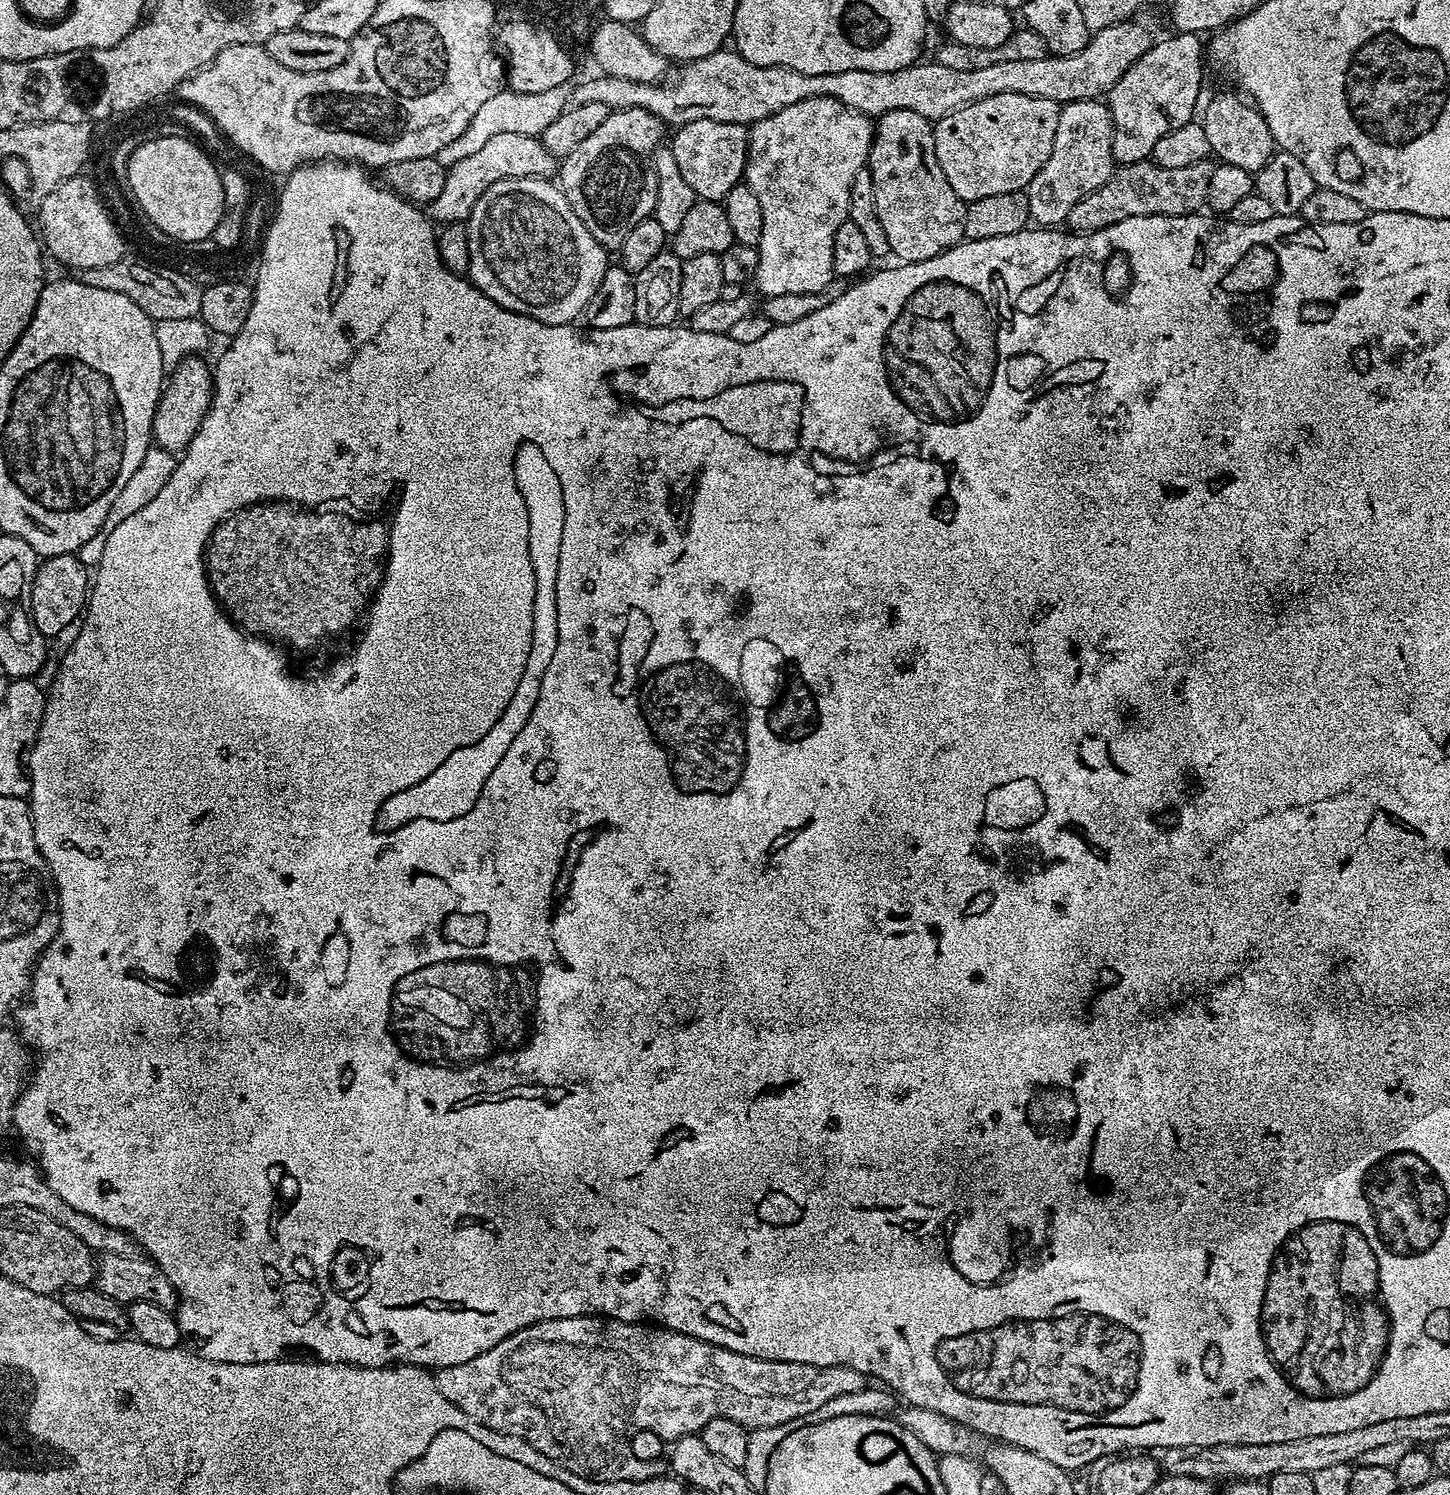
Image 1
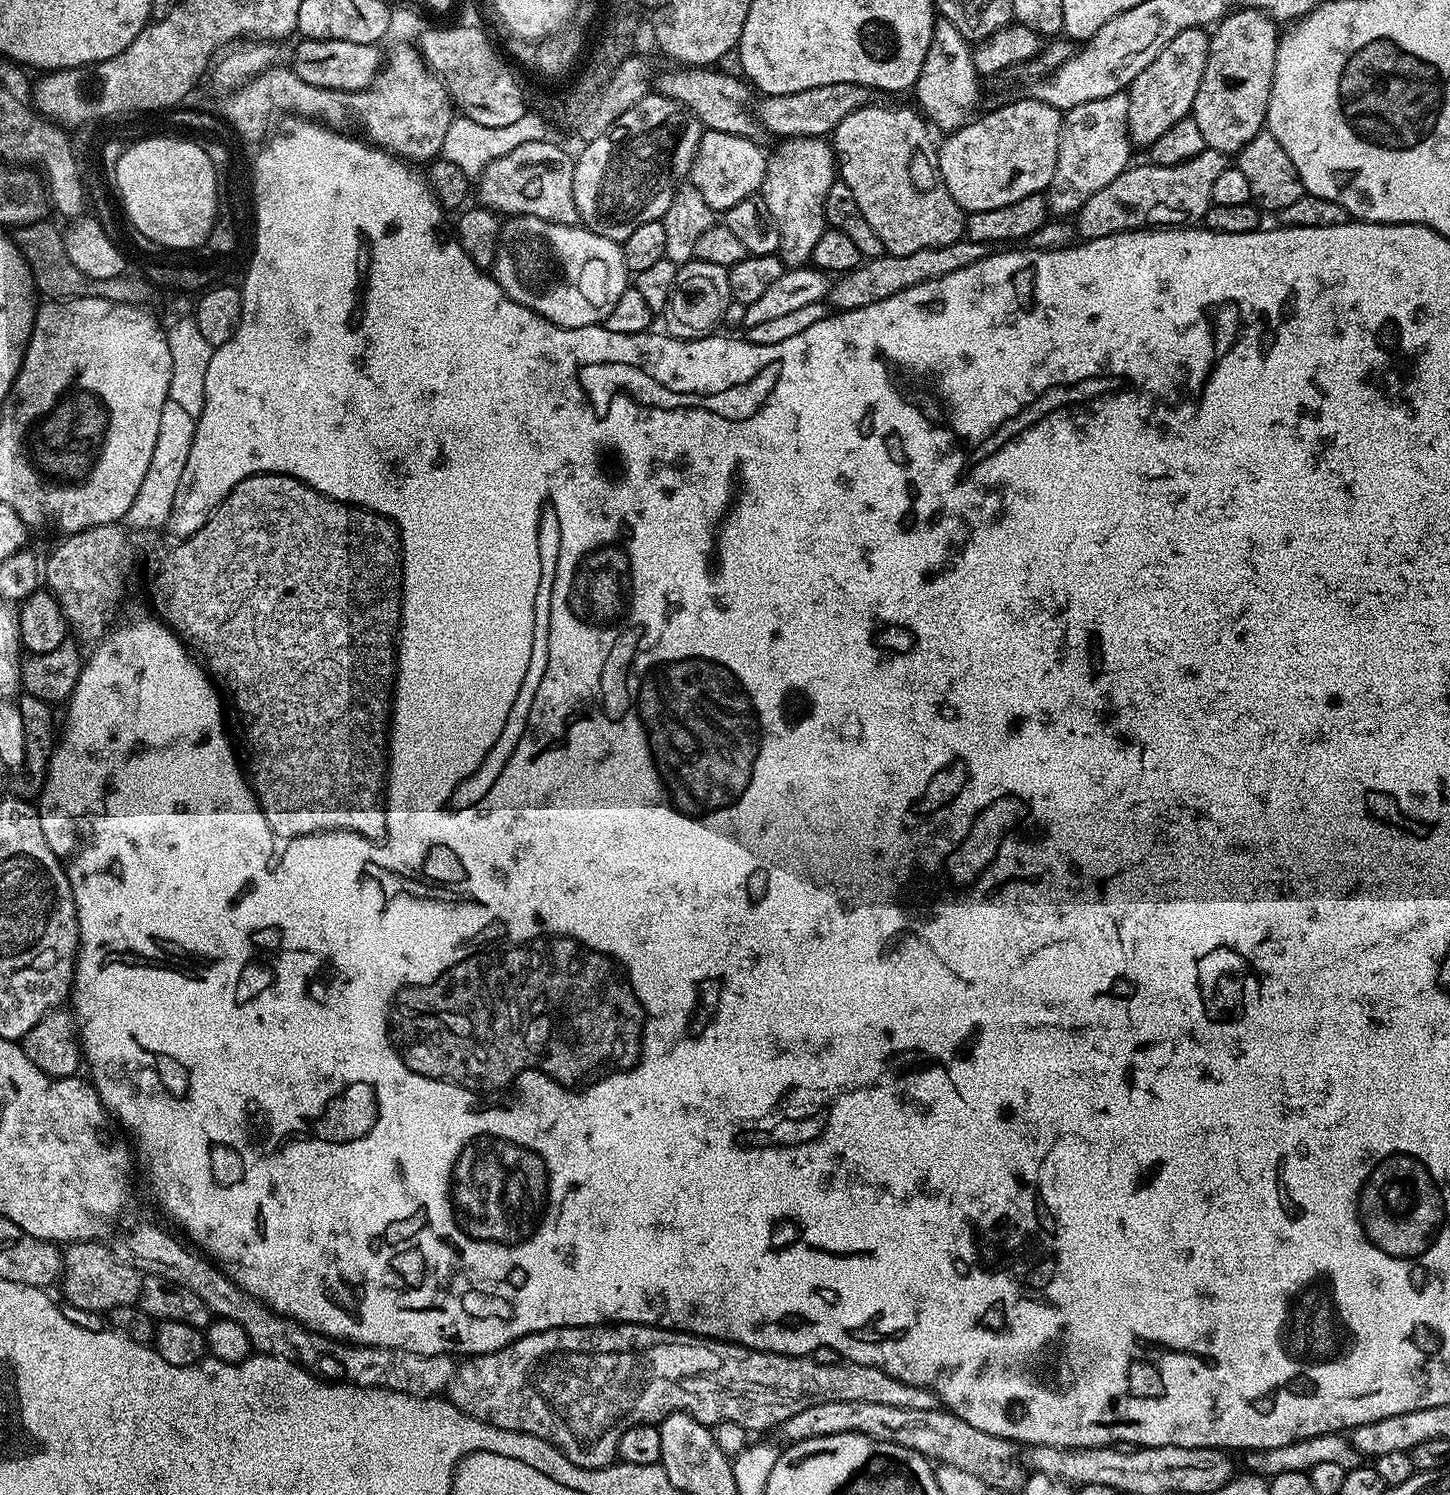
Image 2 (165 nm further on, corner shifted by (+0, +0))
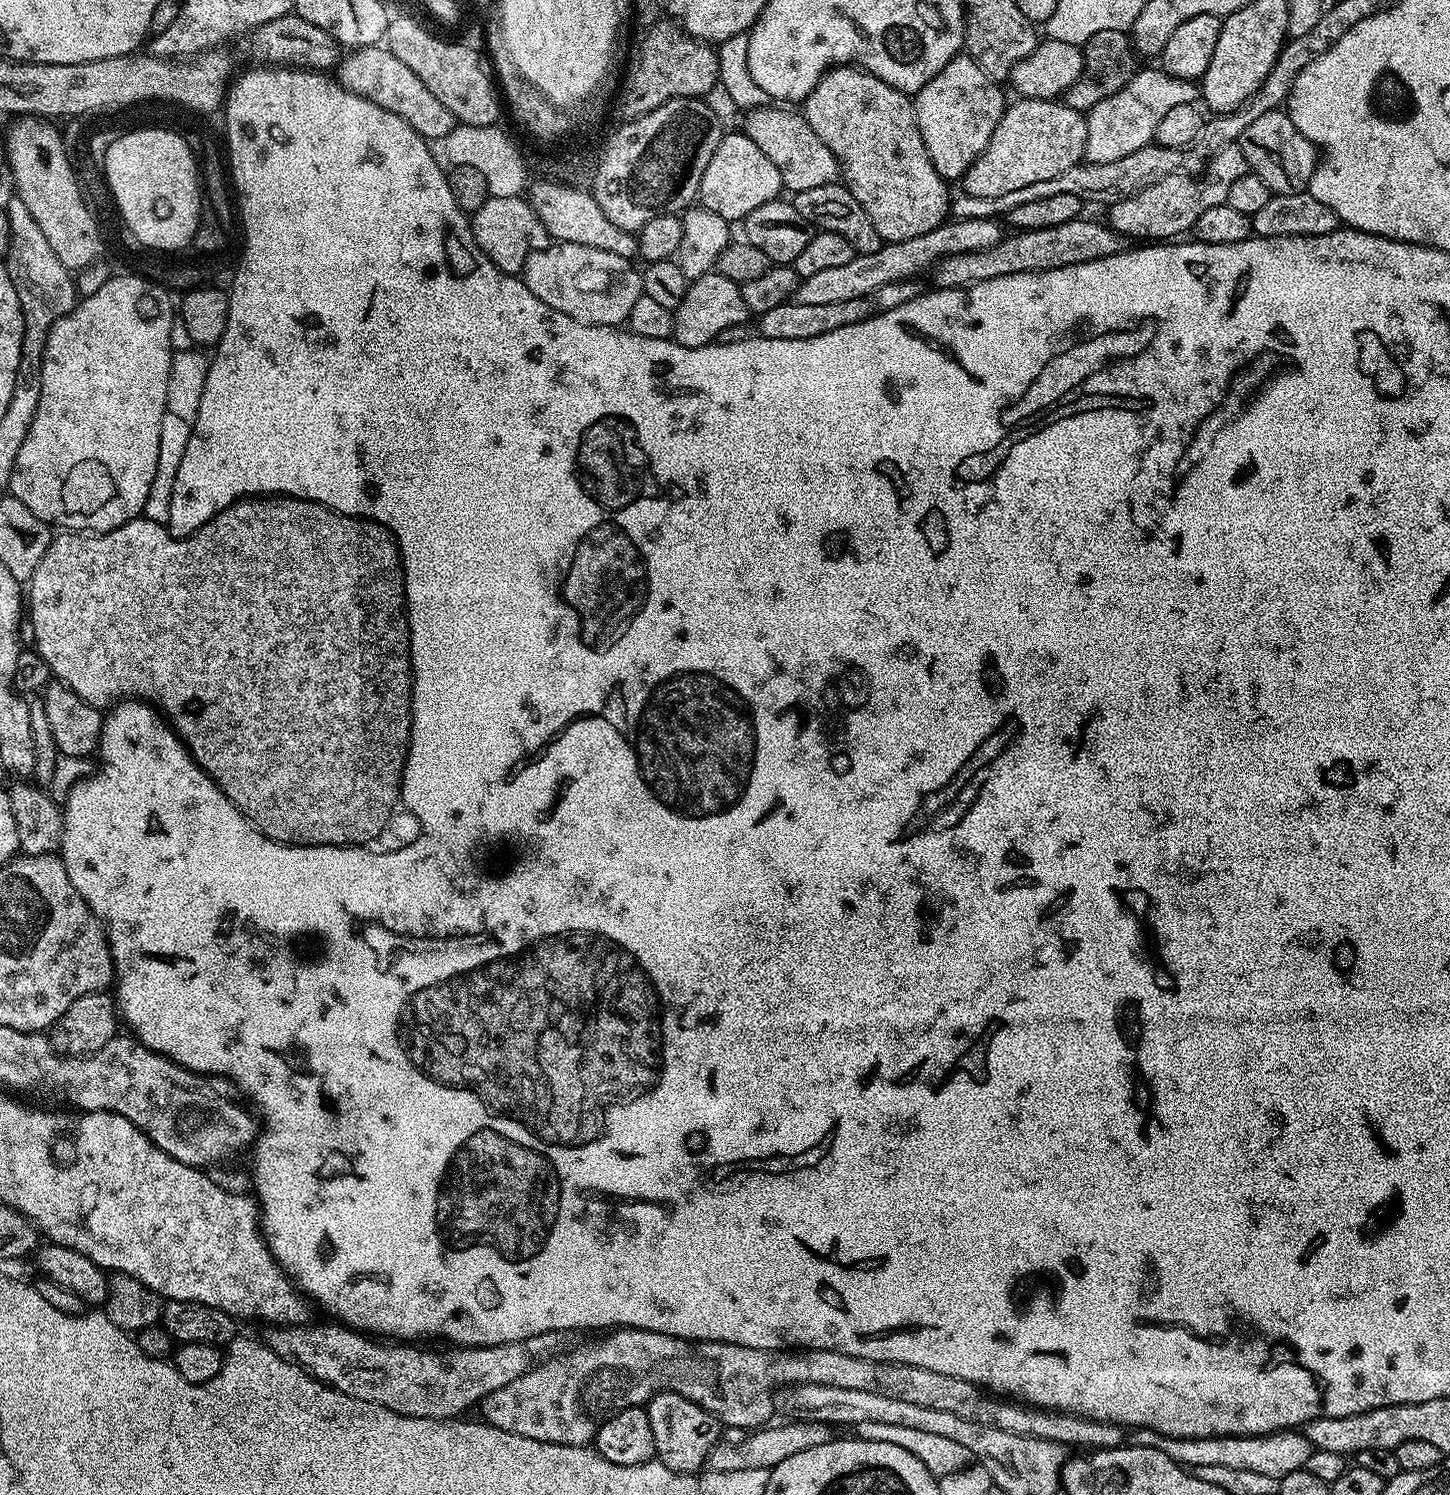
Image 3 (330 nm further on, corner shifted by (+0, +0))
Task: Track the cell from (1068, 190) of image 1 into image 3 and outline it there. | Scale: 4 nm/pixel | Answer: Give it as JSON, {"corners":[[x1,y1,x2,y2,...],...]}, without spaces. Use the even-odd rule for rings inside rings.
{"corners":[[1141,67,1110,98,1098,102,1086,114,1086,146,1084,160,1090,164,1098,162,1114,162,1118,158,1126,158,1126,154,1134,154,1134,150,1142,150,1142,146,1153,143,1158,122,1173,106,1196,104,1198,100,1198,84,1194,80,1177,80,1168,72,1156,68]]}

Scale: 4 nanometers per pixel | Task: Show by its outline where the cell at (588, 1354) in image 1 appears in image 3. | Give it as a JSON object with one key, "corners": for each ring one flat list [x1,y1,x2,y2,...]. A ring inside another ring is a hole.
{"corners":[[621,1328,601,1336,604,1337,593,1344,584,1344,581,1348,570,1349,569,1352,561,1351,539,1361,529,1372,522,1374,522,1378,514,1378,510,1386,494,1390,494,1394,482,1401,483,1419,496,1428,513,1432,522,1438,583,1448,595,1441,599,1428,616,1412,647,1405,659,1392,673,1392,682,1394,682,1398,690,1398,690,1402,715,1414,721,1425,728,1427,729,1424,732,1428,755,1430,773,1419,774,1393,789,1384,821,1384,866,1390,873,1394,883,1394,886,1398,898,1398,901,1402,926,1406,929,1410,947,1410,950,1414,958,1414,958,1418,966,1418,966,1422,994,1426,998,1430,1006,1430,1006,1434,1018,1434,1026,1438,1037,1438,1036,1416,1048,1416,1052,1413,1050,1408,1033,1408,1031,1404,989,1394,979,1384,971,1384,950,1374,938,1374,938,1370,922,1370,922,1366,854,1358,854,1354,838,1354,830,1350,804,1350,799,1354,788,1350,767,1352,737,1344,679,1340,677,1336,647,1332,641,1328]]}

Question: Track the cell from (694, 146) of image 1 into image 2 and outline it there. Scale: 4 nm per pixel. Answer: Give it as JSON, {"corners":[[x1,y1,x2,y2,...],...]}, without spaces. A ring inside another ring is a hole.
{"corners":[[705,131,690,169,690,183,706,198,713,213,723,214,738,202,753,199,763,189,768,156,757,141,738,134]]}

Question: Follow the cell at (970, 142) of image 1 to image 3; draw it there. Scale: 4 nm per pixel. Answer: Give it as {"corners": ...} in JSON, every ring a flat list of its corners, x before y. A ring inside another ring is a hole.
{"corners":[[1020,98,1005,107,994,134,982,154,966,170,963,191,974,198,998,198,1034,182,1046,182,1062,170,1084,160,1086,146,1085,113,1066,106,1059,99,1030,100]]}

